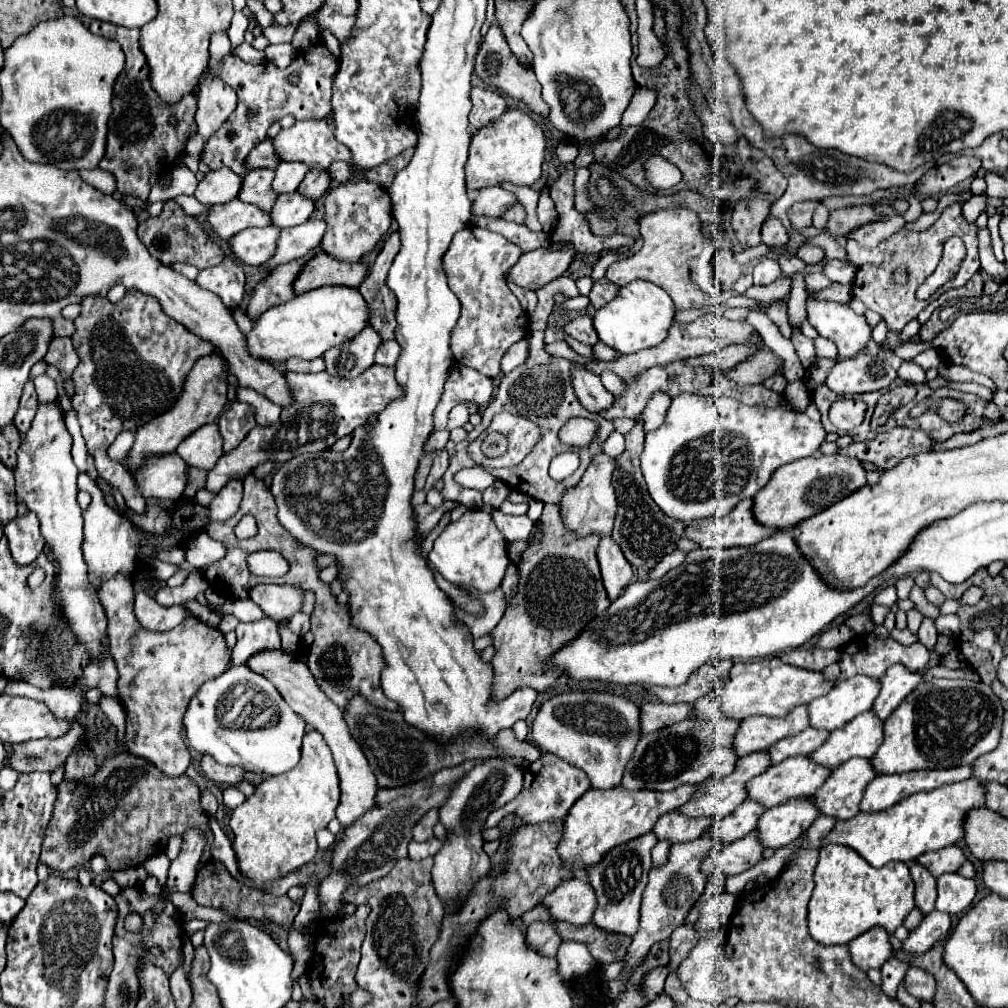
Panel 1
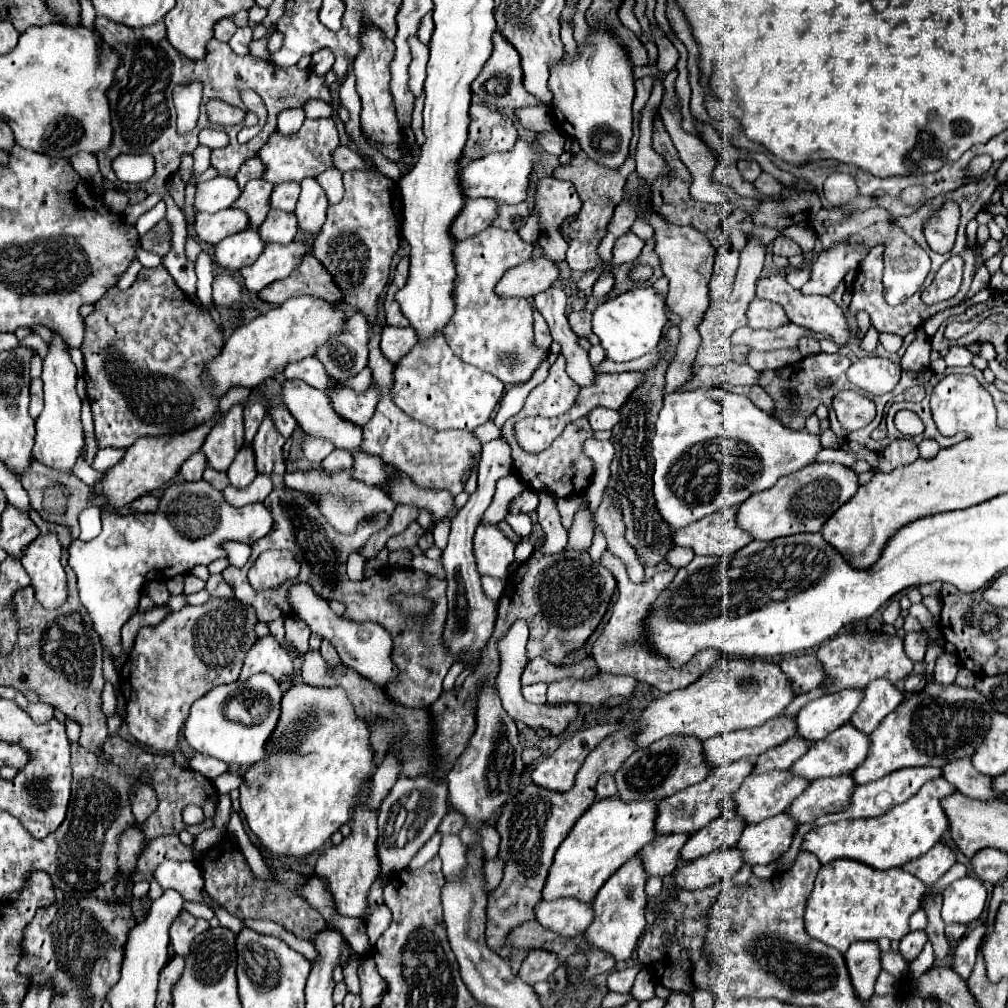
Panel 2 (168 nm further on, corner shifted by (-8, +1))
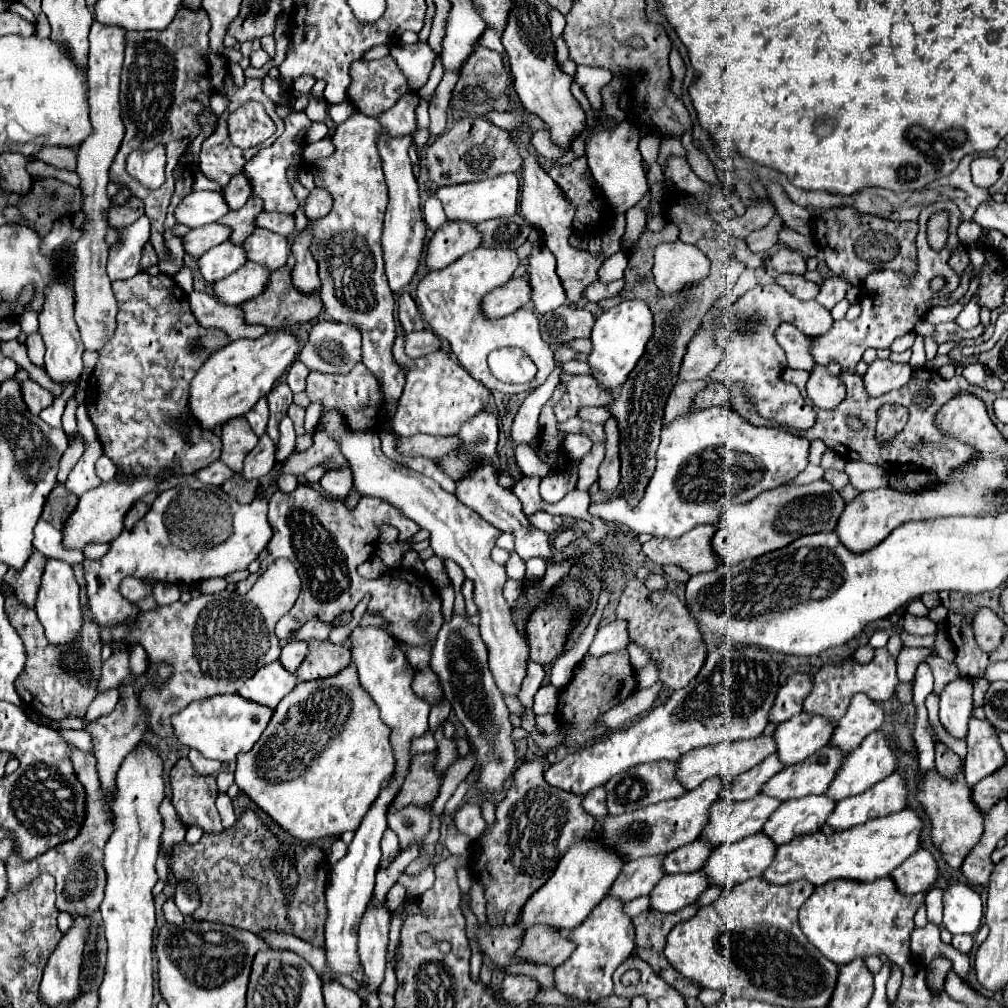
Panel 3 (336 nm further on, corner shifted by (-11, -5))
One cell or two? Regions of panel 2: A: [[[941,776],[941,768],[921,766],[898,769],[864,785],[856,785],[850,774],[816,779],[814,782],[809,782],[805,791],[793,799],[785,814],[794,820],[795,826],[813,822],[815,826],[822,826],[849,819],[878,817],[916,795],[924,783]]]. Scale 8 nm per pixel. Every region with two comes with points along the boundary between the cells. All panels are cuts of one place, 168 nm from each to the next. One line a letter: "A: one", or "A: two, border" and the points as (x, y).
A: two, border (857, 785), (851, 792), (848, 804), (843, 809), (837, 812), (822, 814), (814, 822)

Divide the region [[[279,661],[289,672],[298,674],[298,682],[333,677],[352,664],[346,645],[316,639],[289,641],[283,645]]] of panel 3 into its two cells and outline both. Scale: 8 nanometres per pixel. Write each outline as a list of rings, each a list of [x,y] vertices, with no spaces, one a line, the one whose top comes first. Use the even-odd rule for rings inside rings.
[[[310,639],[305,660],[298,671],[298,682],[314,681],[336,676],[352,664],[349,648],[334,645],[329,640]]]
[[[291,640],[283,645],[279,661],[285,666],[285,669],[291,673],[296,673],[301,666],[301,662],[305,660],[308,652],[308,641]]]

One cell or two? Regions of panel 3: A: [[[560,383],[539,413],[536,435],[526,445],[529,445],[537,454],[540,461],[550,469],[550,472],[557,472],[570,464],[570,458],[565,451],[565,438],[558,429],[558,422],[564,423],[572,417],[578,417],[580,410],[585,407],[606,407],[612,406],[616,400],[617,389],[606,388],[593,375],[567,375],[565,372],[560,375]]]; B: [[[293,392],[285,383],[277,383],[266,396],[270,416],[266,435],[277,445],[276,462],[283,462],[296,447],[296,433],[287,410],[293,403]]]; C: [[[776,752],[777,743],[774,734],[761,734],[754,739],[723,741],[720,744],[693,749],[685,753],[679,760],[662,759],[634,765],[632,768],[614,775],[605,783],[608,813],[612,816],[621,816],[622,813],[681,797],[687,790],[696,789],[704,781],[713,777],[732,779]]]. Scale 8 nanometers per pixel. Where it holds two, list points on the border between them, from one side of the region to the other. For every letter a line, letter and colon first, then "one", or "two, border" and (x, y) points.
A: two, border (561, 381), (565, 384), (566, 391), (563, 398), (555, 406), (555, 415), (558, 421)
B: two, border (286, 416), (278, 425), (279, 437), (277, 445)
C: two, border (678, 760), (676, 767), (677, 777), (688, 789)

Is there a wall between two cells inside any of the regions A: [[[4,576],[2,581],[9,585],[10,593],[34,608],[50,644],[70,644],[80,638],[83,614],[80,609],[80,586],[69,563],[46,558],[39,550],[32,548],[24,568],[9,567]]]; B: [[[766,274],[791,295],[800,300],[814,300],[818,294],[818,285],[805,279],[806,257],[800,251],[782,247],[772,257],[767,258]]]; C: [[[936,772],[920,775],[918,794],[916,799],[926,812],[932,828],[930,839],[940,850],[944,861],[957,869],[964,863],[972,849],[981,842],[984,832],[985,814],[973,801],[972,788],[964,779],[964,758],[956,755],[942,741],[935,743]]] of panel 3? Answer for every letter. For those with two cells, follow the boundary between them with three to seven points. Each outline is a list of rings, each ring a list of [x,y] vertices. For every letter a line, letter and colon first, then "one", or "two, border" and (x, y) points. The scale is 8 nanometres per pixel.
A: two, border (46, 558), (33, 602), (34, 607)
B: two, border (803, 275), (782, 272), (773, 279)
C: two, border (936, 772), (949, 779), (953, 779), (960, 772), (962, 773)

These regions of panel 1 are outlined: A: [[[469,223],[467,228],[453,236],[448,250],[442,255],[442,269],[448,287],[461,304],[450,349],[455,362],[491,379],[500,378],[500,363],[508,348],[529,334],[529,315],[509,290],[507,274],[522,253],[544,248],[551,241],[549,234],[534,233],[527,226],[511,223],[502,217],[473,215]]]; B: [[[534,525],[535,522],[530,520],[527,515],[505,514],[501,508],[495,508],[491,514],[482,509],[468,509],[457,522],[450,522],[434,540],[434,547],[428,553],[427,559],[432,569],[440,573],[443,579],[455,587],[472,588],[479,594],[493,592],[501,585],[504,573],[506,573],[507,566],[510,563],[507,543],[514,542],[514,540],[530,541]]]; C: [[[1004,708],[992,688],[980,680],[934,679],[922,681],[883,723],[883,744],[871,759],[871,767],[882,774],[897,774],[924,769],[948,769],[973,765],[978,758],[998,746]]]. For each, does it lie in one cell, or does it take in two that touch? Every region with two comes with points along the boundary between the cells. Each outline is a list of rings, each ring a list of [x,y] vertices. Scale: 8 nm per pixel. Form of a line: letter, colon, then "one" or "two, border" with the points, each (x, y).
A: two, border (470, 224), (483, 226), (500, 233), (522, 252)
B: two, border (490, 514), (489, 516), (493, 524), (507, 542)
C: one

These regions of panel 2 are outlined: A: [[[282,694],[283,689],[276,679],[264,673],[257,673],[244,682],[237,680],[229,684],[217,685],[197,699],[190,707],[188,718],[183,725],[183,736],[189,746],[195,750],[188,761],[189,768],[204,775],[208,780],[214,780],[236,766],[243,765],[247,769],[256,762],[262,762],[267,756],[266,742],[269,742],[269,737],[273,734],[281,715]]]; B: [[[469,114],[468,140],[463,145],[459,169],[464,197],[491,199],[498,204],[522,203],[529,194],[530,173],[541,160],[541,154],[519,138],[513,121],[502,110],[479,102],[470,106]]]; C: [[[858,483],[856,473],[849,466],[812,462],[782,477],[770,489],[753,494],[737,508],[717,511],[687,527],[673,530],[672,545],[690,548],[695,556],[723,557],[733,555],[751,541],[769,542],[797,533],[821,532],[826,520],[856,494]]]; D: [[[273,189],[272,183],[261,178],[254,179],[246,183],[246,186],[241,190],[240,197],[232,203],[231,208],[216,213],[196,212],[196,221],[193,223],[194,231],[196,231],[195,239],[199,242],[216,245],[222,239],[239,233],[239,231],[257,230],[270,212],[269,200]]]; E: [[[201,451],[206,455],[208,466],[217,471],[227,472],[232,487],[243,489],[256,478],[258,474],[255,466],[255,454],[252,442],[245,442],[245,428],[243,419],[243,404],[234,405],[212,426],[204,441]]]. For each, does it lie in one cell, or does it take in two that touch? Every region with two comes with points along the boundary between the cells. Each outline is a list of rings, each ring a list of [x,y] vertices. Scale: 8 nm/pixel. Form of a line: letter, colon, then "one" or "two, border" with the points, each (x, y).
A: two, border (195, 752), (199, 751), (219, 758), (231, 767)
B: two, border (518, 137), (513, 147), (507, 151), (488, 153), (462, 164)
C: two, border (737, 508), (734, 522), (745, 530), (753, 540)
D: two, border (231, 208), (238, 208), (247, 216), (247, 229)
E: two, border (245, 442), (237, 451), (227, 471)

